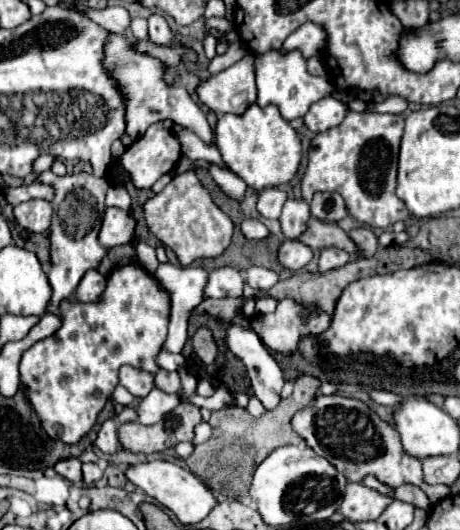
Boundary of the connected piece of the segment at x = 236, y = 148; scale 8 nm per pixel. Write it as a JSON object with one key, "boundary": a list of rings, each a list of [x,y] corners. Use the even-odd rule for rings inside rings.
{"boundary":[[[251,104],[243,114],[223,114],[217,122],[215,142],[231,172],[235,172],[249,188],[255,190],[291,182],[303,160],[303,144],[299,134],[287,120],[283,120],[279,108],[273,104],[265,108]]]}

